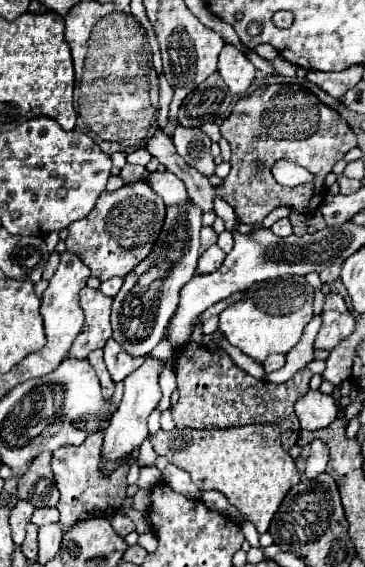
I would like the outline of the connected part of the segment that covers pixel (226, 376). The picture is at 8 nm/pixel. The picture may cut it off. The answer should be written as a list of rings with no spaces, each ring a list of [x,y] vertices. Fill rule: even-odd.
[[[217,329],[213,333],[213,345],[217,351],[211,351],[209,345],[187,343],[177,349],[177,359],[173,373],[177,375],[179,401],[171,405],[173,421],[179,429],[211,429],[211,427],[239,427],[249,423],[277,423],[281,429],[283,449],[289,451],[299,439],[299,419],[295,417],[295,401],[303,397],[309,389],[311,371],[305,367],[297,371],[289,381],[277,385],[269,381],[255,379],[241,371],[233,359],[221,349],[223,333]]]

